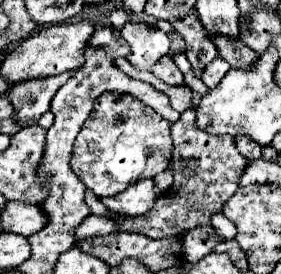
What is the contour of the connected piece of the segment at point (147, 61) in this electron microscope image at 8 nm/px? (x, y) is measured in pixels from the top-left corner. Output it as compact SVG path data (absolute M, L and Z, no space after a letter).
M128 22L120 32L130 44L128 60L140 70L150 70L170 50L170 38L162 30L152 30L146 24Z

